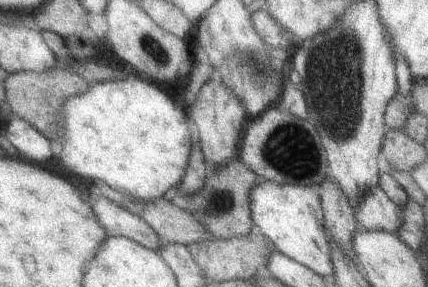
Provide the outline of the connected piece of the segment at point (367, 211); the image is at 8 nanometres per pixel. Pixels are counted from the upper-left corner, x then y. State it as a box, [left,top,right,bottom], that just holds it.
[354,185,404,237]

